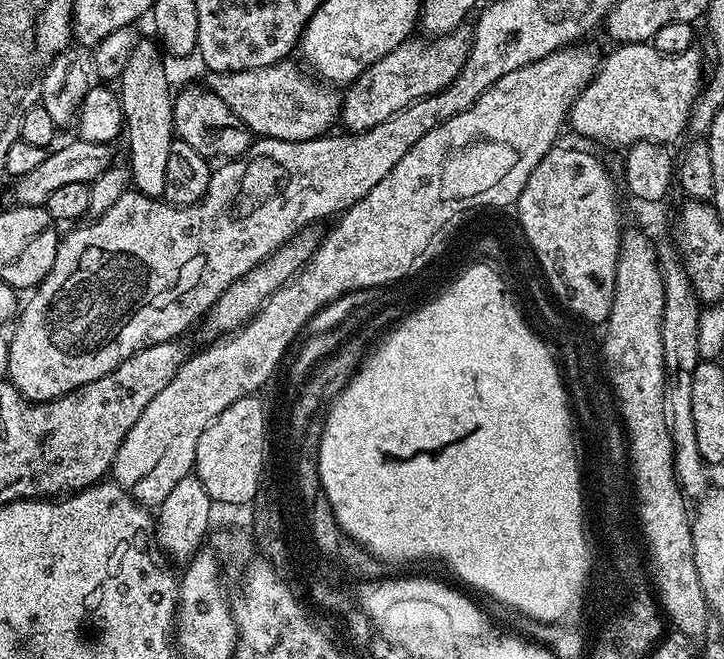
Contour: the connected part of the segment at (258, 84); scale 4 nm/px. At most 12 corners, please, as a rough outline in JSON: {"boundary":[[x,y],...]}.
{"boundary":[[285,58],[211,72],[253,135],[314,140],[342,98]]}

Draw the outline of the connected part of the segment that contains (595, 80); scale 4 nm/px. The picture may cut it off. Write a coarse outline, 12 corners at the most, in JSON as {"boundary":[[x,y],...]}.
{"boundary":[[621,44],[570,113],[627,150],[685,135],[701,49]]}

